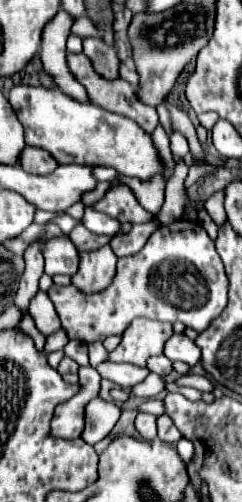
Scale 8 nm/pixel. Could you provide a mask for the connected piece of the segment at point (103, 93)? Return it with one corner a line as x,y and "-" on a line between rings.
68,54
66,60
72,76
86,88
86,94
94,104
104,110
132,118
148,134
156,128
156,110
148,104
142,104
136,96
136,90
126,80
104,80
94,72
92,64
88,64
88,58
84,54

